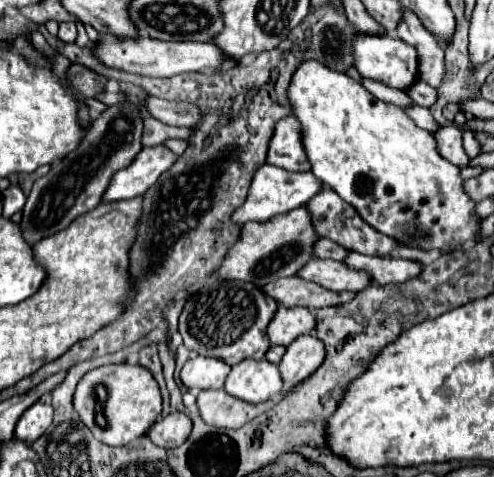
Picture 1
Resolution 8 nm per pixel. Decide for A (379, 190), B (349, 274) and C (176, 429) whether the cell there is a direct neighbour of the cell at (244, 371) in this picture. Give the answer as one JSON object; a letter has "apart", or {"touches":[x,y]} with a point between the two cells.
{"A":"apart","B":"apart","C":"apart"}

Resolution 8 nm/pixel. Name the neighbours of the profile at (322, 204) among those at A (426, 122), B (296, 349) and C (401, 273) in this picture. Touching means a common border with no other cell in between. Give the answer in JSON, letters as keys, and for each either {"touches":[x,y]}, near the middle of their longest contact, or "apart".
{"A":"apart","B":"apart","C":{"touches":[369,254]}}

